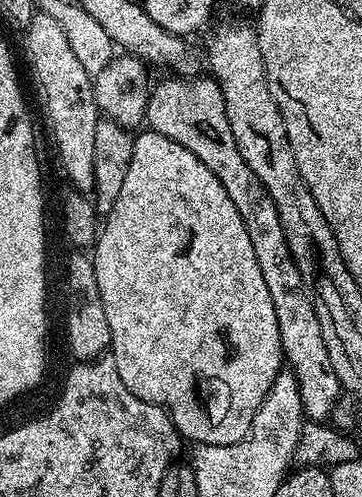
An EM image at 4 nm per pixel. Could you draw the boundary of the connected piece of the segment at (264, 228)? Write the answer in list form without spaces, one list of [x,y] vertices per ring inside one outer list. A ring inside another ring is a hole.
[[[177,76],[172,79],[174,82],[161,82],[157,87],[154,85],[149,91],[145,122],[148,129],[175,140],[175,144],[183,144],[187,152],[195,152],[195,156],[199,156],[199,160],[203,160],[203,164],[219,176],[223,188],[227,188],[227,196],[231,196],[231,204],[239,208],[239,216],[243,216],[247,236],[251,236],[251,244],[255,248],[255,260],[259,260],[259,272],[263,272],[267,292],[271,292],[271,304],[275,304],[281,352],[297,381],[304,417],[311,422],[325,422],[332,415],[343,391],[339,376],[335,376],[335,367],[327,356],[327,344],[323,341],[315,308],[311,308],[311,300],[303,288],[303,276],[299,276],[291,248],[287,248],[287,236],[283,236],[279,212],[271,196],[262,191],[255,172],[247,168],[235,144],[235,136],[231,136],[223,92],[216,78],[201,77]]]

